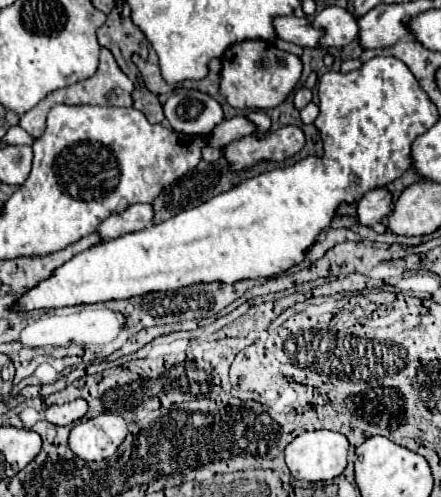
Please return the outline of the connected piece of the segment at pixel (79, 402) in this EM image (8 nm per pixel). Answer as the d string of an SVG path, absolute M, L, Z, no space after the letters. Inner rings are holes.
M75 399L65 405L51 405L45 411L45 419L53 425L71 425L87 413L87 401L85 399Z

